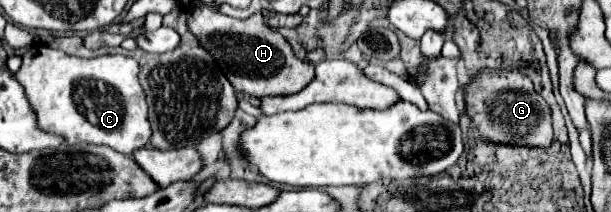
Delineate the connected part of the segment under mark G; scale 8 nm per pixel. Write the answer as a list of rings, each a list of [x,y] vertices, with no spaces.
[[[483,72],[483,76],[475,76],[471,84],[461,88],[465,100],[465,112],[469,114],[473,126],[479,130],[481,140],[495,140],[495,144],[509,146],[529,146],[529,148],[549,148],[553,142],[553,124],[551,124],[551,108],[535,92],[531,78],[521,72]]]

